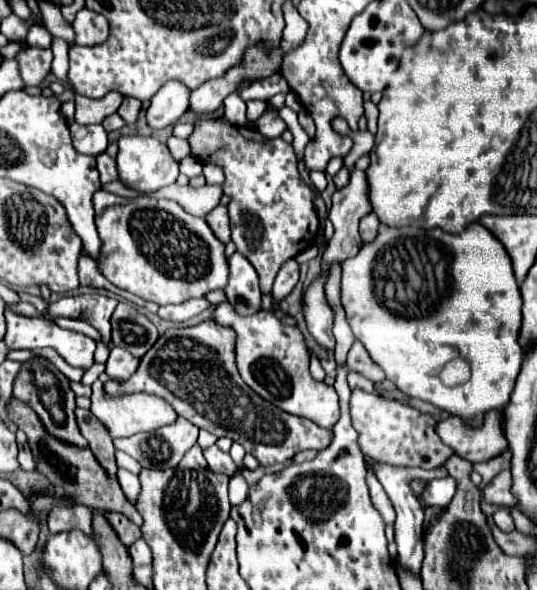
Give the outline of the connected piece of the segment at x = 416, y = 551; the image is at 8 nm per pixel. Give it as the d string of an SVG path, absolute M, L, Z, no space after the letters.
M369 463L369 467L373 469L377 481L383 485L387 497L391 499L395 511L397 511L397 521L395 521L395 543L399 549L399 561L403 567L407 567L413 573L419 573L421 569L421 561L423 561L423 517L425 517L425 507L421 505L421 501L415 497L413 489L411 489L411 481L415 479L435 479L435 477L445 477L447 473L443 469L433 469L433 471L425 471L425 469L405 469L405 467L395 467L395 465L385 465L385 463Z

